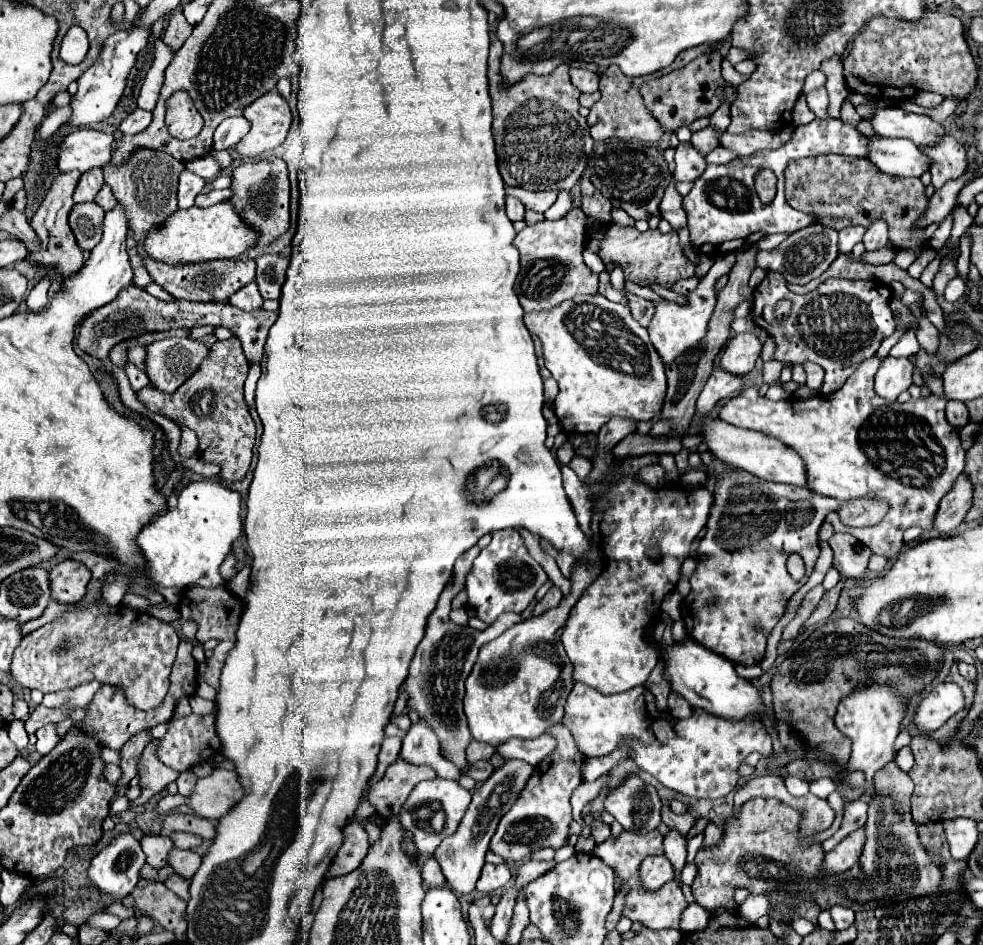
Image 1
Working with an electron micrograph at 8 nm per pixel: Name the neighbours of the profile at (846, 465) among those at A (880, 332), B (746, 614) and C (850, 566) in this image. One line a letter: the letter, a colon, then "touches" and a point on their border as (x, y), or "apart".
A: touches (847, 377)
B: touches (852, 500)
C: touches (855, 538)

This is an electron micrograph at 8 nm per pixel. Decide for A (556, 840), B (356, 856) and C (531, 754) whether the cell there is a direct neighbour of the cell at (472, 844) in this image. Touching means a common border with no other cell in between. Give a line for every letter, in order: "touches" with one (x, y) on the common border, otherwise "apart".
A: touches (509, 808)
B: apart
C: touches (521, 760)

